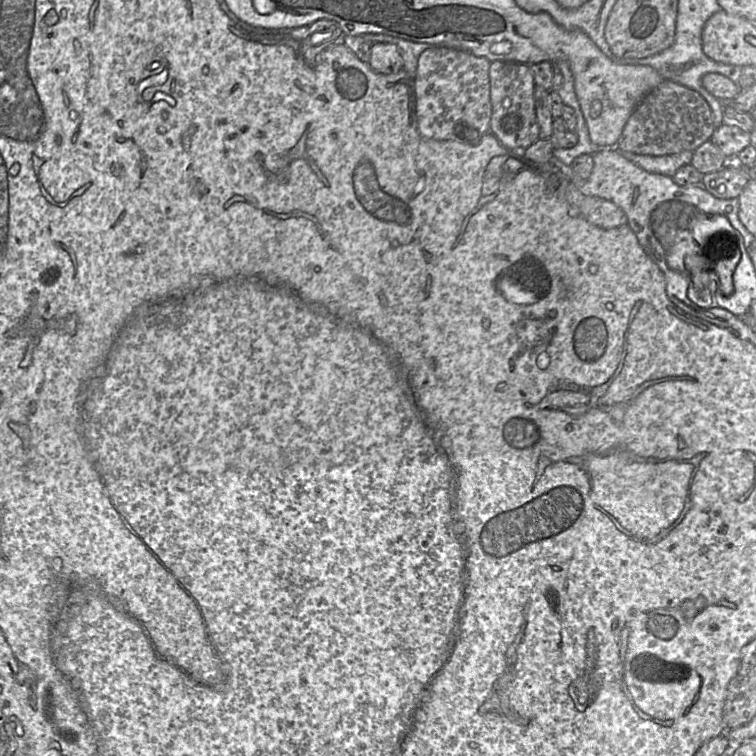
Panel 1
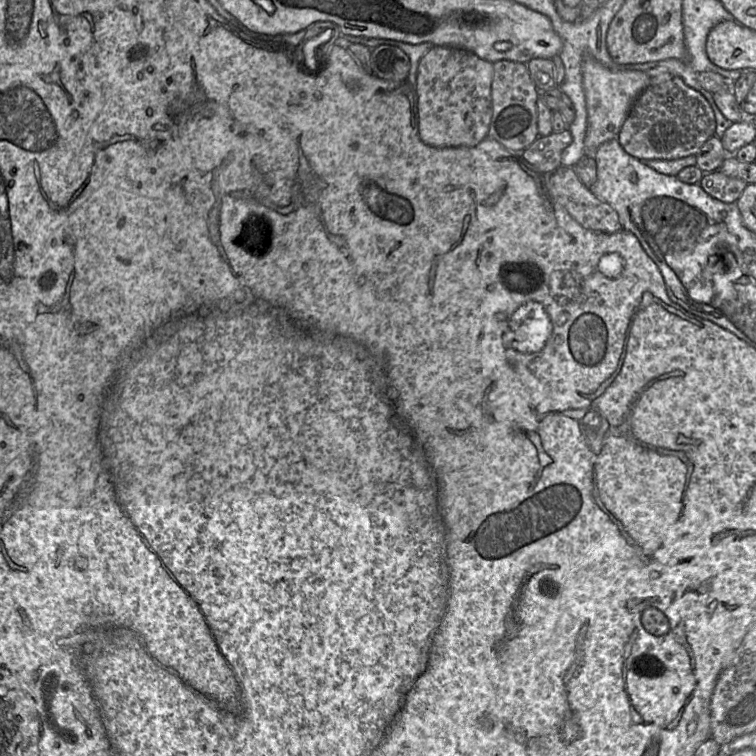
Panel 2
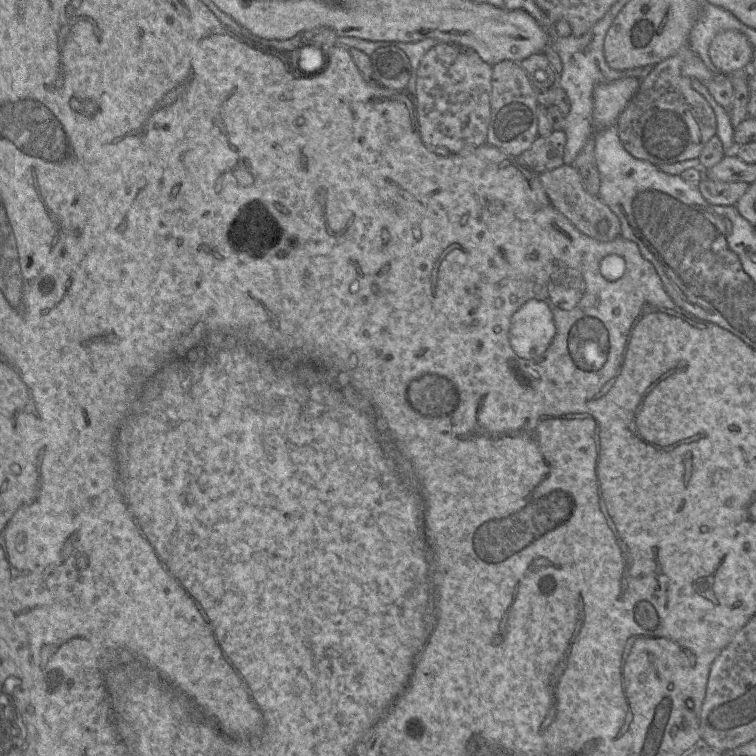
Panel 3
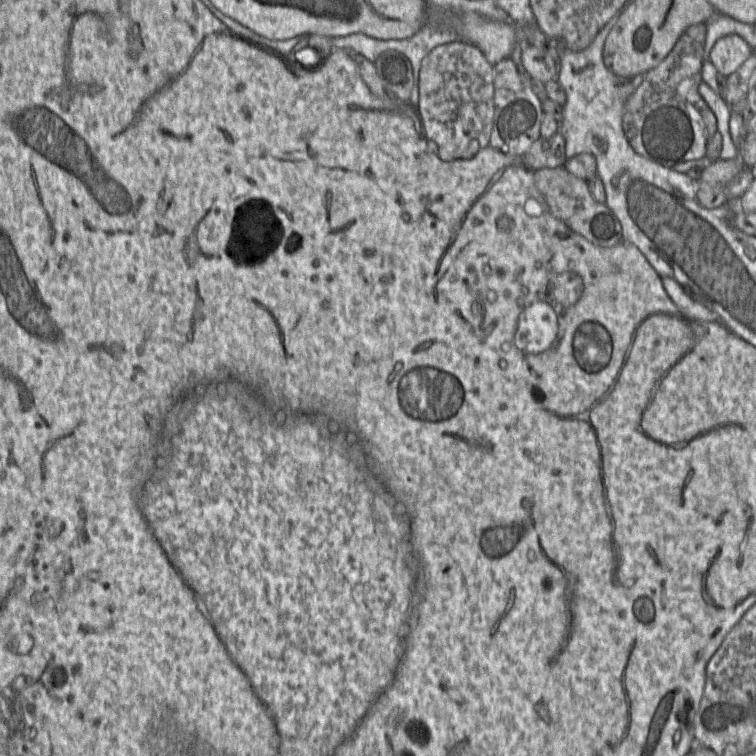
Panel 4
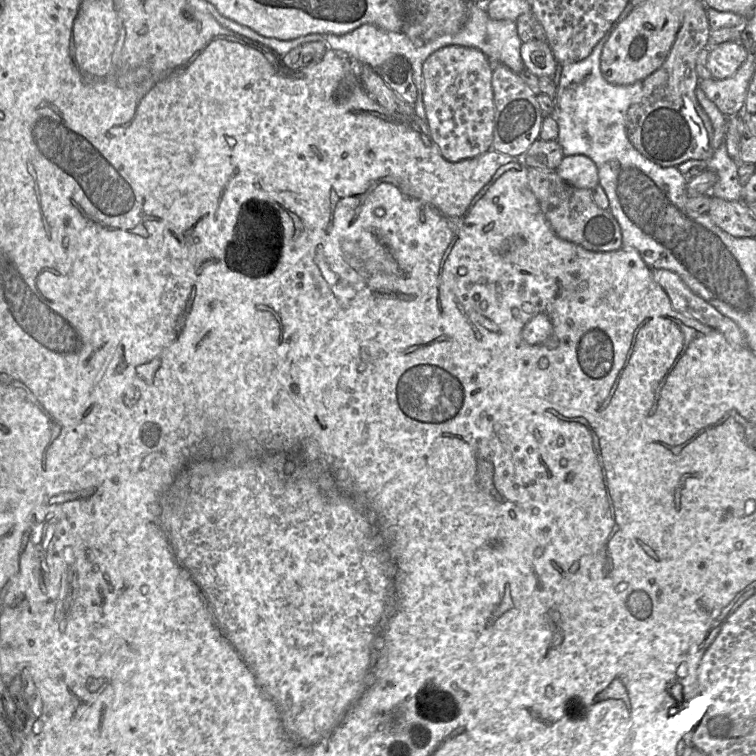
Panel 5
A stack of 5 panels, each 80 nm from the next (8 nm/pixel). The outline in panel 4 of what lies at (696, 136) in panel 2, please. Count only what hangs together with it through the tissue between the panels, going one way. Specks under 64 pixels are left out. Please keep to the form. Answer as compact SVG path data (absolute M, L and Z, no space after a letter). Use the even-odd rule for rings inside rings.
M706 23L688 27L669 54L644 74L642 84L628 99L622 117L624 135L640 156L666 168L705 157L716 132L716 118L697 92L704 61Z

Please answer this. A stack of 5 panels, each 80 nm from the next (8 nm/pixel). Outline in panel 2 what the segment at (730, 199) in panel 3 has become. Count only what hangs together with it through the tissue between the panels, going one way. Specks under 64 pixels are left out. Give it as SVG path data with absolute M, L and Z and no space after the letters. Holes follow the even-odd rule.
M716 170L704 173L699 185L711 197L725 203L733 203L738 200L747 183Z

